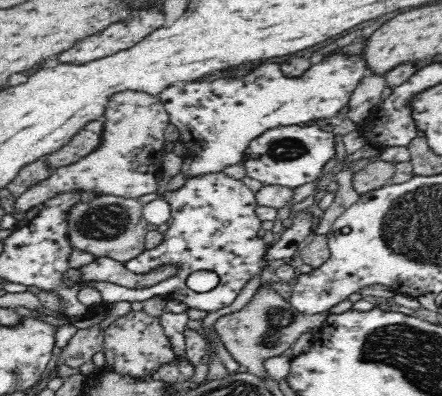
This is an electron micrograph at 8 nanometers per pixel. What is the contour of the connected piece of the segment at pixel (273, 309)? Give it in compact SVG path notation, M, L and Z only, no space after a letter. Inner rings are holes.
M261 283L251 300L238 311L228 313L218 317L213 325L213 329L220 339L222 346L240 365L247 367L247 371L263 378L269 377L263 361L268 357L280 355L286 349L292 347L292 343L300 337L301 333L321 328L325 323L328 312L316 313L316 315L304 315L286 301L283 295L276 288L276 283Z

